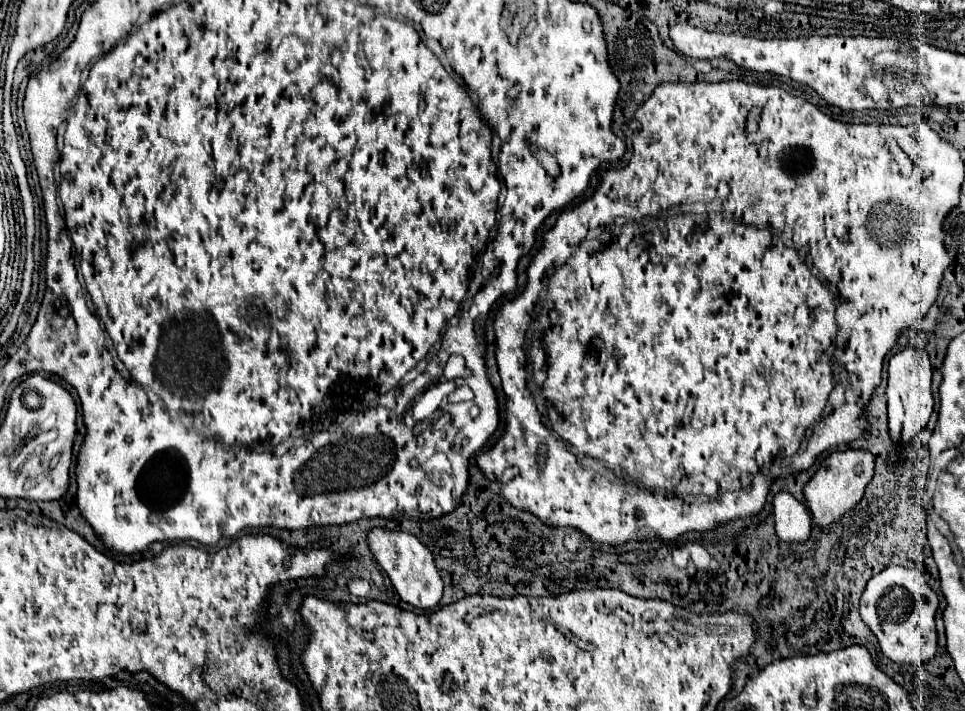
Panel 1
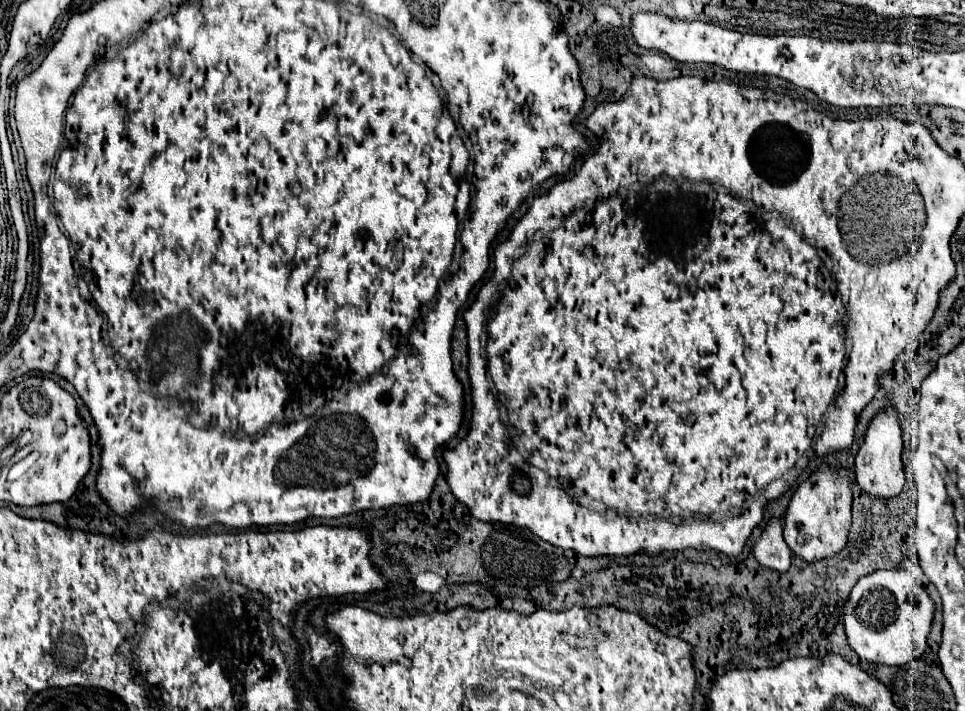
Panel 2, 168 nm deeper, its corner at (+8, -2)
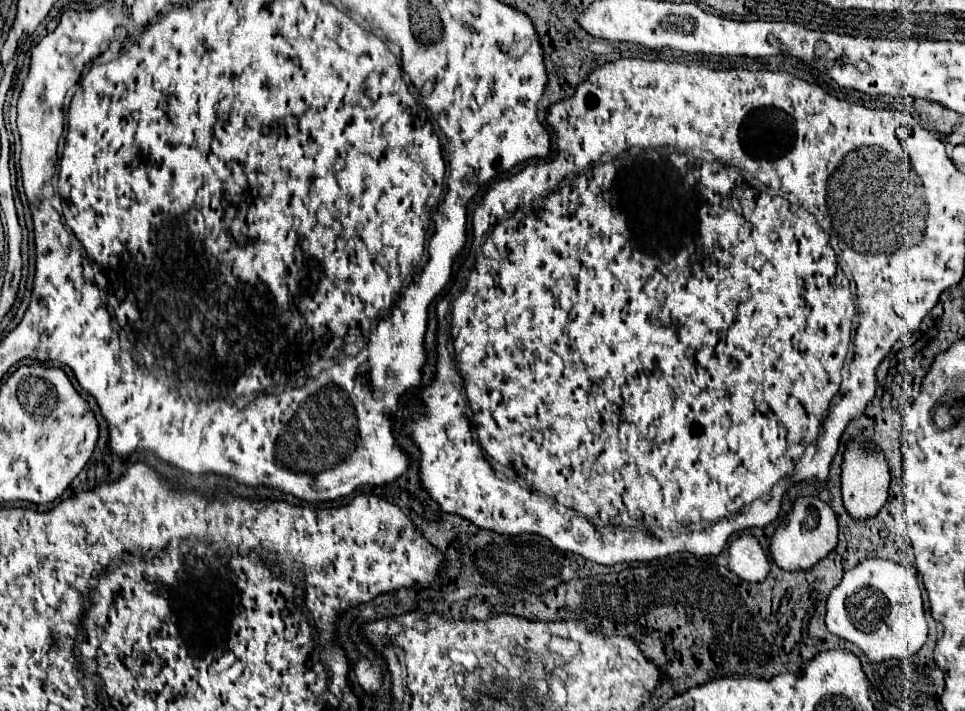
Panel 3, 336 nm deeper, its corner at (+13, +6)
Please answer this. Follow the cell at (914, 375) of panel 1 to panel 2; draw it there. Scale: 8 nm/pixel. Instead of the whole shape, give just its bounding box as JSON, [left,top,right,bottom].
[855,407,907,499]

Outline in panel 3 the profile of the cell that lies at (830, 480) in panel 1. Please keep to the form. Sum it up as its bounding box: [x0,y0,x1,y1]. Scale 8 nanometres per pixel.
[770,497,838,571]

